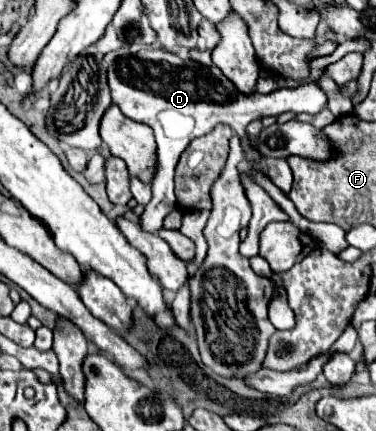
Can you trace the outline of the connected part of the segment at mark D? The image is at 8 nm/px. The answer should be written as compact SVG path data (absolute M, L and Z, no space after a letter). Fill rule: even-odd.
M120 47L104 55L104 65L108 69L108 85L112 101L118 103L120 111L134 119L150 125L154 129L158 145L158 169L152 181L152 201L144 207L140 215L140 227L146 233L156 233L162 229L162 219L176 207L174 197L174 169L180 153L190 145L194 137L210 133L216 125L224 123L232 127L242 139L242 147L248 160L259 160L261 155L248 145L248 125L264 115L278 117L280 113L310 113L316 115L328 105L328 97L320 87L320 79L306 81L294 89L282 87L268 95L262 93L240 93L234 83L216 67L200 65L192 59L182 59L164 49L142 47L136 53L130 47Z

